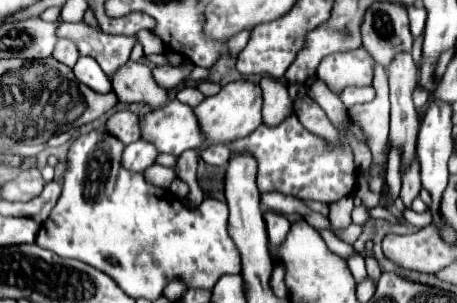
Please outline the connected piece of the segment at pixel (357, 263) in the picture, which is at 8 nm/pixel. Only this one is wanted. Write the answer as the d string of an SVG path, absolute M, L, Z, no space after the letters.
M358 252L353 254L350 260L348 260L348 266L350 266L350 270L352 270L352 274L354 274L354 279L357 284L367 277L365 260Z

